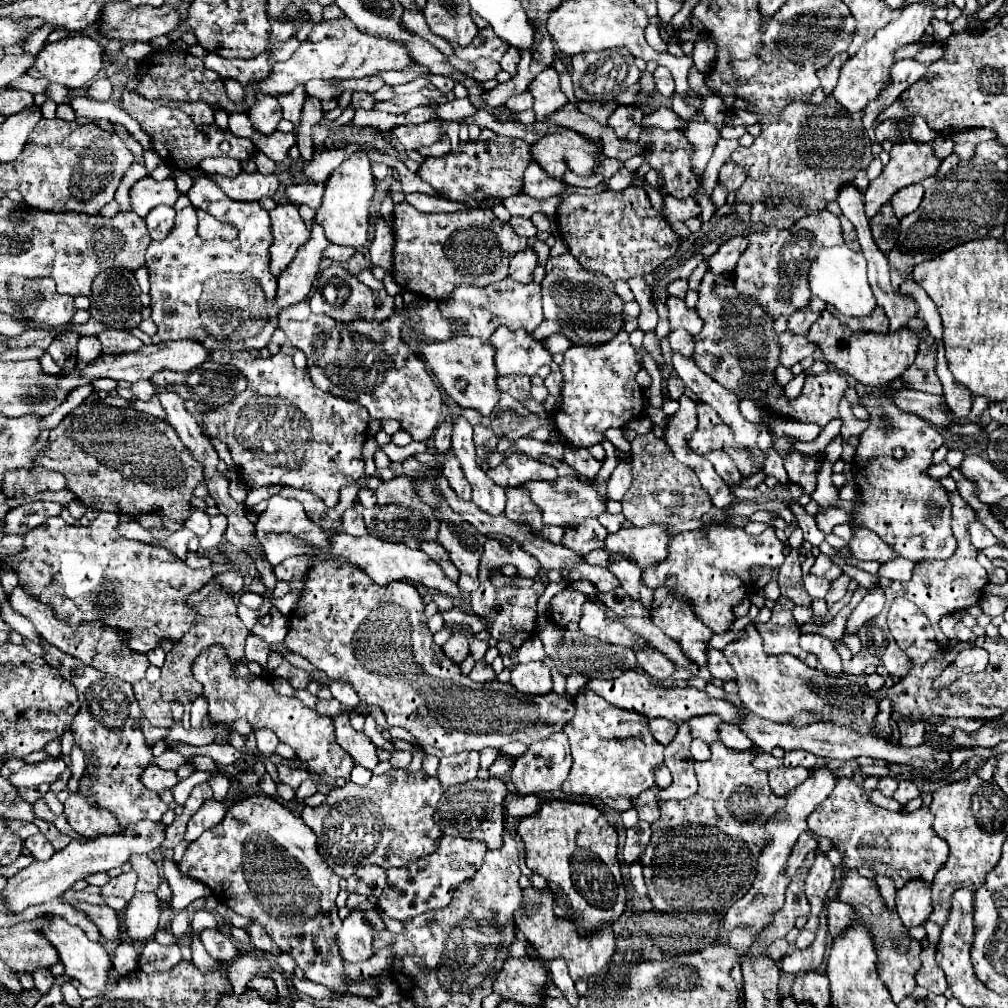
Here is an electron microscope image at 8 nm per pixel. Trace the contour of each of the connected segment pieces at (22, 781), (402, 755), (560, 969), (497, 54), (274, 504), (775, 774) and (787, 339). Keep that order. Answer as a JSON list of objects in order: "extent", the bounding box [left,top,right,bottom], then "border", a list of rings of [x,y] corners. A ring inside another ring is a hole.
[{"extent":[8,759,66,787],"border":[[[64,759],[40,761],[40,763],[24,765],[22,769],[10,773],[8,781],[14,787],[38,787],[40,783],[54,783],[64,769],[66,769]]]},{"extent":[389,750,412,769],"border":[[[396,750],[389,762],[393,768],[406,769],[412,761],[412,755],[407,751]]]},{"extent":[550,959,578,1005],"border":[[[554,959],[550,963],[550,975],[552,975],[552,981],[554,985],[564,993],[564,997],[568,999],[570,1005],[576,1005],[578,1003],[578,991],[574,987],[574,981],[572,977],[568,975],[568,967],[564,963],[564,959]]]},{"extent":[452,27,508,61],"border":[[[484,27],[484,29],[480,29],[480,33],[476,35],[472,45],[468,45],[468,47],[452,45],[452,47],[456,49],[456,56],[464,61],[475,61],[478,57],[488,57],[492,61],[500,61],[508,49],[508,43],[504,43],[500,37],[496,37],[492,27]]]},{"extent":[254,495,336,565],"border":[[[274,495],[268,499],[268,509],[260,515],[260,519],[254,524],[254,537],[264,547],[268,561],[272,565],[280,565],[284,559],[300,553],[312,553],[314,557],[322,557],[328,553],[328,547],[332,545],[332,535],[336,535],[334,529],[322,529],[316,525],[304,511],[302,503],[294,499],[284,499],[280,495]]]},{"extent":[768,767,810,797],"border":[[[778,767],[768,771],[768,783],[778,797],[786,797],[788,791],[794,791],[800,783],[804,783],[808,775],[810,775],[810,769],[804,769],[804,767],[794,767],[794,769]]]},{"extent":[780,331,816,367],"border":[[[784,331],[780,335],[780,347],[782,347],[780,363],[784,367],[792,367],[794,363],[802,361],[804,357],[814,355],[814,351],[816,351],[816,343],[810,343],[802,335],[792,335],[790,331]]]}]

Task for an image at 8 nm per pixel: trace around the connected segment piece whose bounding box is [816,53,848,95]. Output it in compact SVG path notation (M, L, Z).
M840 53L832 59L832 63L828 63L826 67L820 67L820 71L816 73L818 79L820 79L820 85L824 89L826 95L830 95L836 87L836 79L838 79L838 73L840 73L840 67L842 63L848 59L848 53Z

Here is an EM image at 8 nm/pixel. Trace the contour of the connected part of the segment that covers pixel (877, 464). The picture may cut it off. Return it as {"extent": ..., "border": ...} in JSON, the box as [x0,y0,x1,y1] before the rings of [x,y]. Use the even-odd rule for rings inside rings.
{"extent":[850,381,956,561],"border":[[[894,381],[884,391],[864,393],[858,401],[870,413],[868,429],[860,433],[856,455],[850,463],[858,489],[858,505],[850,517],[850,529],[870,529],[888,543],[900,557],[910,561],[948,559],[956,551],[952,533],[952,507],[948,507],[948,491],[928,475],[932,453],[944,443],[942,433],[924,417],[898,409],[892,393],[904,389]],[[894,447],[904,449],[902,459],[894,459]]]}

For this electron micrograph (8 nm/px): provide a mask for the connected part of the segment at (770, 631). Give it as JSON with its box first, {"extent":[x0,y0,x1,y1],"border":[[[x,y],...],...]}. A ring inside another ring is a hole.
{"extent":[756,597,816,667],"border":[[[780,597],[774,605],[772,619],[768,623],[756,623],[756,629],[762,637],[764,651],[770,655],[790,653],[804,661],[808,667],[816,667],[816,655],[802,651],[798,639],[802,635],[800,625],[792,617],[794,603],[788,597]]]}

